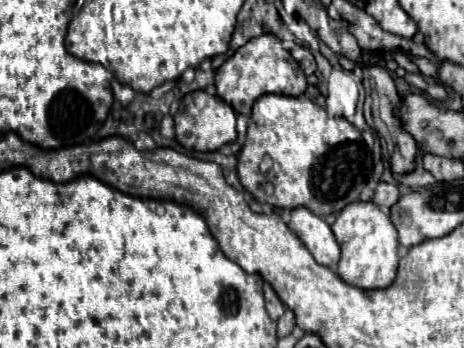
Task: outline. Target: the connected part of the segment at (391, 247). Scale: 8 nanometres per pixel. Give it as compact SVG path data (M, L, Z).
M351 202L347 208L341 210L339 218L331 226L339 246L341 246L341 260L337 264L337 274L343 282L363 288L363 290L377 290L387 288L393 284L397 274L397 232L389 220L389 214L375 206L373 202Z

